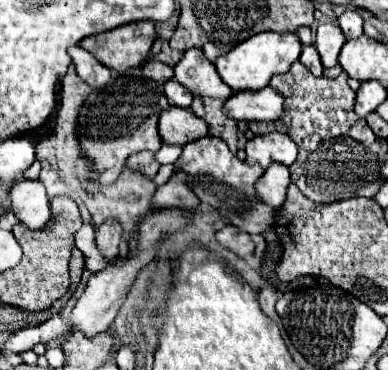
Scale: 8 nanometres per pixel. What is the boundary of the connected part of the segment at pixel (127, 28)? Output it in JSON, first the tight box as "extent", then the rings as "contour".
{"extent":[79,20,157,74],"contour":[[[143,20],[87,36],[79,46],[89,50],[103,66],[123,74],[125,70],[145,62],[155,38],[157,34],[153,22]]]}

